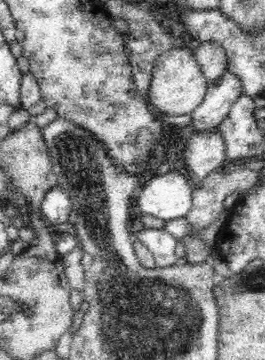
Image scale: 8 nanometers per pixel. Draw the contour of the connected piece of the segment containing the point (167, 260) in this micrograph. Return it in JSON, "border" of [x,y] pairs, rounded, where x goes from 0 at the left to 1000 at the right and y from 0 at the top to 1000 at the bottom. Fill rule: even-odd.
{"border":[[[543,633],[517,647],[509,664],[528,667],[585,717],[596,747],[623,747],[660,736],[672,717],[657,706],[672,664],[619,636]]]}

